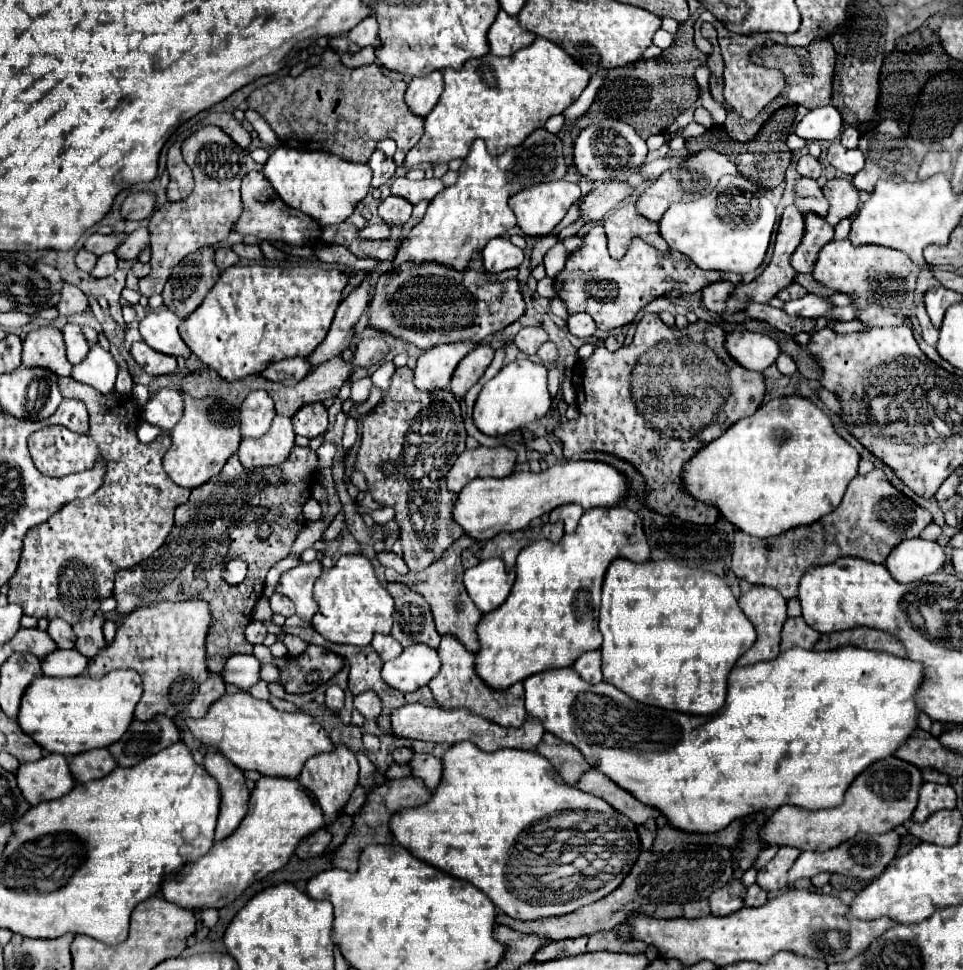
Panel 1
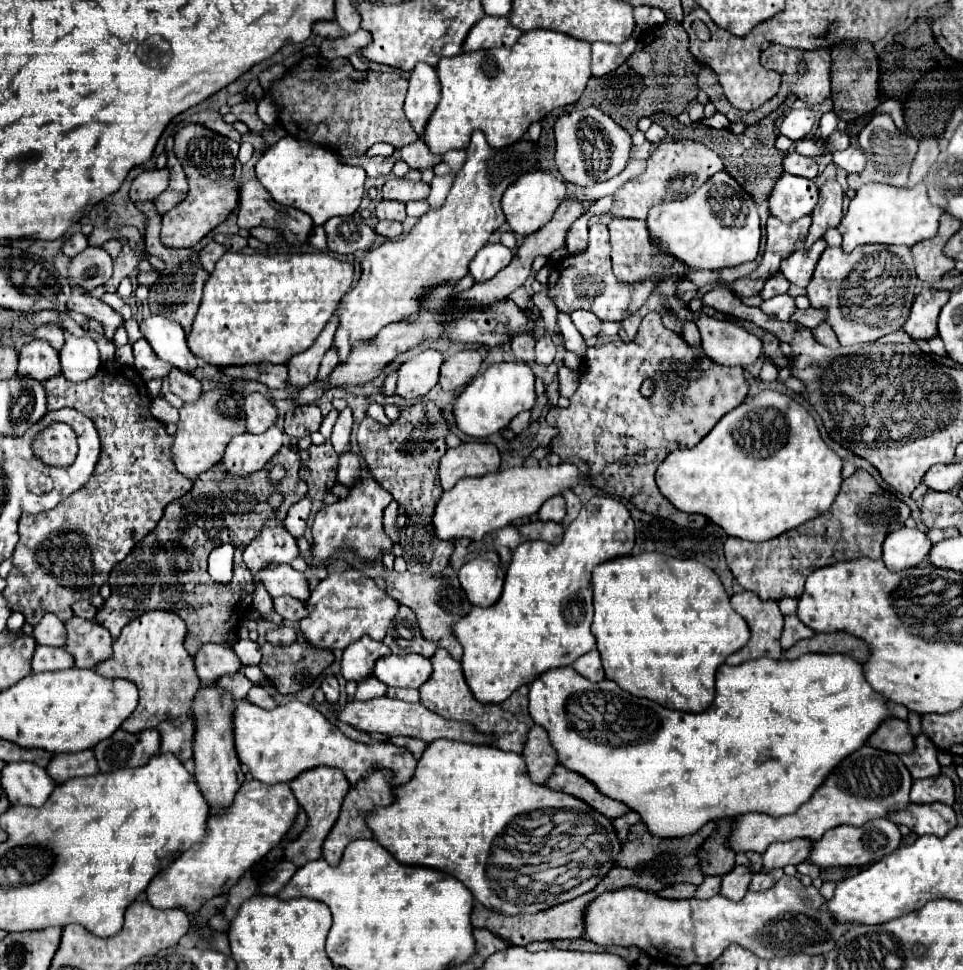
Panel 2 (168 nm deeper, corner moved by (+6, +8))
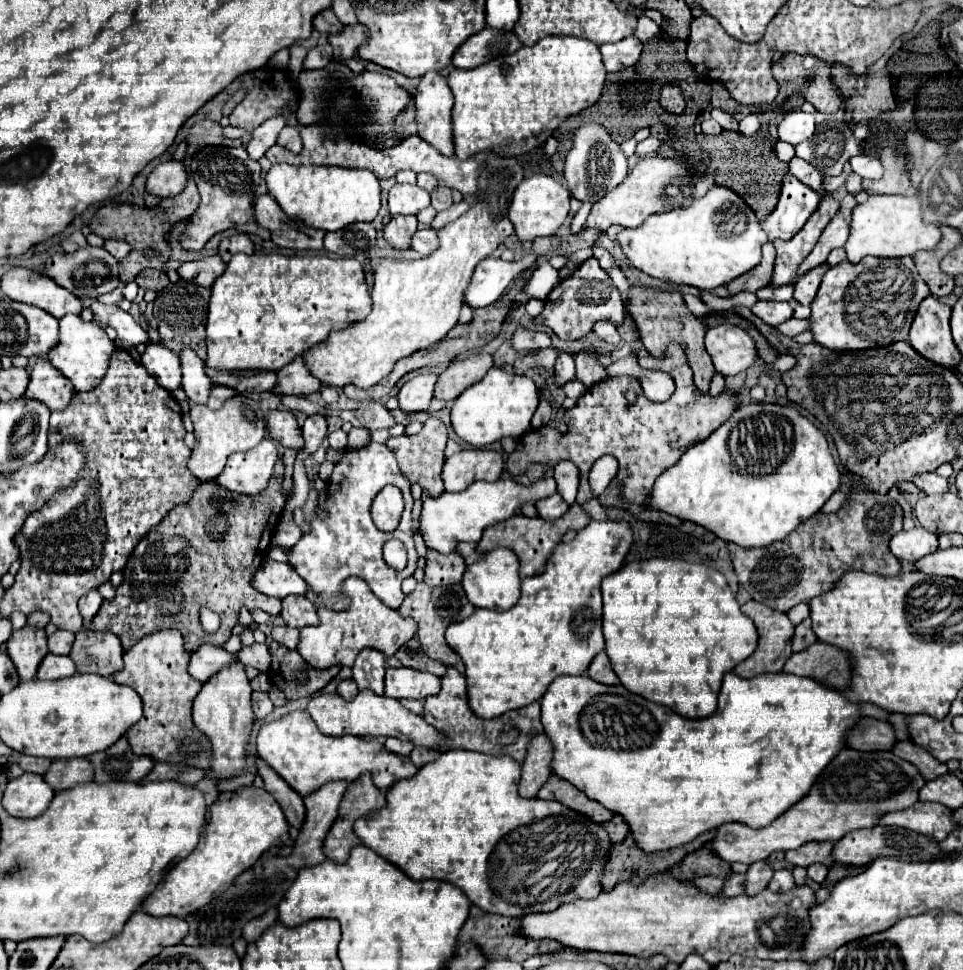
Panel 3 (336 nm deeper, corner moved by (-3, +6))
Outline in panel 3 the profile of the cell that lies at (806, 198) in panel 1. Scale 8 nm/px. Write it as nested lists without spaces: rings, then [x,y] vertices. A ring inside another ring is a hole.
[[[788,173],[784,177],[776,209],[762,221],[768,239],[774,241],[794,237],[804,227],[808,217],[818,209],[820,201],[822,195],[818,191],[806,187],[802,181]]]

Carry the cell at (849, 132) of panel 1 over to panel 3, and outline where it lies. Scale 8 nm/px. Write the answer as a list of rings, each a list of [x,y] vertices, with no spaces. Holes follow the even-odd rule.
[[[816,113],[816,133],[810,141],[804,141],[796,147],[796,155],[802,157],[804,161],[810,161],[820,173],[824,175],[840,175],[844,163],[848,161],[848,157],[854,157],[862,151],[860,141],[854,139],[852,135],[852,127],[846,123],[842,113]]]

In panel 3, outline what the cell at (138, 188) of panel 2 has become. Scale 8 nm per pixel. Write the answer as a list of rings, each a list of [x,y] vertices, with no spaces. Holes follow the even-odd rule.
[[[180,161],[160,163],[146,181],[146,191],[156,197],[174,197],[186,187],[186,171]]]

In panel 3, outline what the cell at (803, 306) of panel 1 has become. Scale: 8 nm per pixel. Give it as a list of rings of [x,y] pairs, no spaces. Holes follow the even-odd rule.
[[[758,301],[754,307],[752,307],[752,313],[762,317],[762,321],[770,323],[770,325],[780,325],[784,321],[788,321],[794,313],[794,309],[790,307],[788,301]]]

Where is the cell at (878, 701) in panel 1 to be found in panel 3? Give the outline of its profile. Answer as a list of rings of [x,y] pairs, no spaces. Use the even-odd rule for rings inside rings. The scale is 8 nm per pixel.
[[[732,671],[724,675],[724,683],[722,683],[722,689],[718,695],[716,713],[706,717],[706,719],[682,717],[664,705],[652,703],[636,693],[626,691],[622,685],[602,685],[598,681],[592,681],[586,675],[560,675],[560,677],[556,677],[550,683],[544,697],[540,699],[540,706],[541,722],[546,735],[550,737],[552,745],[554,745],[554,755],[556,755],[552,761],[552,771],[556,775],[564,777],[566,781],[570,781],[574,787],[580,787],[588,797],[598,799],[602,805],[606,805],[606,809],[614,809],[614,813],[622,815],[628,821],[630,831],[634,833],[638,847],[644,849],[646,853],[686,845],[686,843],[694,841],[698,835],[702,835],[710,829],[716,829],[724,823],[732,823],[732,821],[756,825],[756,827],[770,825],[776,817],[786,813],[792,805],[796,805],[802,797],[806,797],[810,793],[816,777],[838,755],[838,751],[842,751],[842,747],[846,747],[844,735],[850,731],[850,727],[854,727],[854,723],[858,723],[864,717],[862,703],[850,701],[846,691],[828,689],[826,685],[812,681],[810,677],[798,677],[798,675],[790,675],[790,673],[762,673],[756,677],[744,679]]]

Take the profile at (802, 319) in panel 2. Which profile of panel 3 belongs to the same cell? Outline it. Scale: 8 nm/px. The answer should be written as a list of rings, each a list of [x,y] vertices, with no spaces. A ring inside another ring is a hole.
[[[792,317],[790,321],[778,325],[778,329],[784,335],[788,335],[788,337],[796,337],[796,335],[800,335],[800,333],[804,333],[804,331],[810,329],[810,319],[796,319],[796,317]]]

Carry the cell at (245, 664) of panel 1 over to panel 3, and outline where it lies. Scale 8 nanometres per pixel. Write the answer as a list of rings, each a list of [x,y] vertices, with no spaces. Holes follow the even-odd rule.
[[[202,645],[198,651],[192,653],[188,671],[192,673],[194,679],[206,683],[214,673],[218,673],[224,667],[230,667],[234,661],[236,657],[226,649],[218,645]]]

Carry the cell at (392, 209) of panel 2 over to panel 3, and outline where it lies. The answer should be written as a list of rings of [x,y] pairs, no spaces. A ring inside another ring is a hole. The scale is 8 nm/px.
[[[392,215],[390,223],[384,225],[384,239],[394,247],[410,247],[410,237],[416,231],[416,217],[414,215]]]

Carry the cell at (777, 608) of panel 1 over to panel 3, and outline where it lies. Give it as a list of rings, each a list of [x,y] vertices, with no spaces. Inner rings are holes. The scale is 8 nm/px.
[[[758,601],[744,603],[742,605],[742,613],[748,615],[754,621],[754,625],[758,629],[758,635],[760,635],[760,641],[758,641],[756,651],[746,661],[742,661],[742,663],[738,663],[734,667],[734,673],[740,675],[740,677],[754,677],[754,675],[760,675],[760,673],[776,673],[776,671],[782,671],[786,659],[792,655],[790,641],[792,641],[792,635],[794,635],[794,625],[788,619],[788,615],[782,613],[782,611],[770,609],[768,605],[758,603]]]

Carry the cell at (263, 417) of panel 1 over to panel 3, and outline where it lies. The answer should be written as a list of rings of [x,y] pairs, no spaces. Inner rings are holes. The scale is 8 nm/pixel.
[[[268,411],[266,429],[272,439],[278,439],[284,447],[296,447],[302,449],[302,433],[298,429],[296,417],[290,411]]]

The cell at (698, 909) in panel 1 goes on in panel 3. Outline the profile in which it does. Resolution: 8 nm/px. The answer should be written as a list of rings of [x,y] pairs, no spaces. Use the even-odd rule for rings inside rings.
[[[732,875],[730,879],[726,879],[724,889],[722,889],[722,895],[724,897],[740,895],[744,891],[744,879],[746,879],[746,875]]]

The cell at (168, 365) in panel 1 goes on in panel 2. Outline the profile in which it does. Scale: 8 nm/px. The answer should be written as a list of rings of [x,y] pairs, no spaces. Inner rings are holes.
[[[139,339],[137,343],[133,343],[133,353],[135,353],[135,369],[141,373],[143,381],[163,379],[165,375],[169,375],[171,365],[155,355],[147,339]]]

